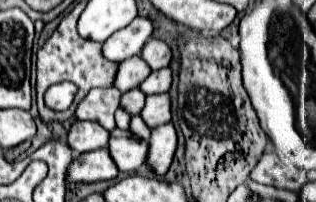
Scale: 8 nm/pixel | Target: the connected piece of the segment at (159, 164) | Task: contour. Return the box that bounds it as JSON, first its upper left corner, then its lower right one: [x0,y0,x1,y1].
[147,123,177,175]

